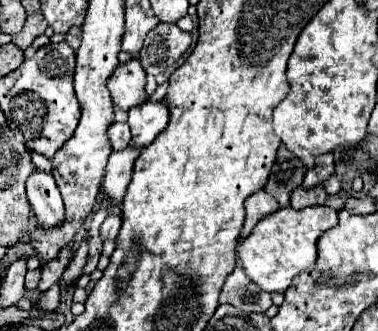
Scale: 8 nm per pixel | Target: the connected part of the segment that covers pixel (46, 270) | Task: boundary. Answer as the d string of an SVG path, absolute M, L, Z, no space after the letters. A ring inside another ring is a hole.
M64 247L64 249L58 253L56 259L52 259L50 263L46 263L46 265L42 267L42 279L40 279L40 285L38 285L38 287L44 291L44 287L56 285L70 261L72 261L72 249L70 249L70 247Z

